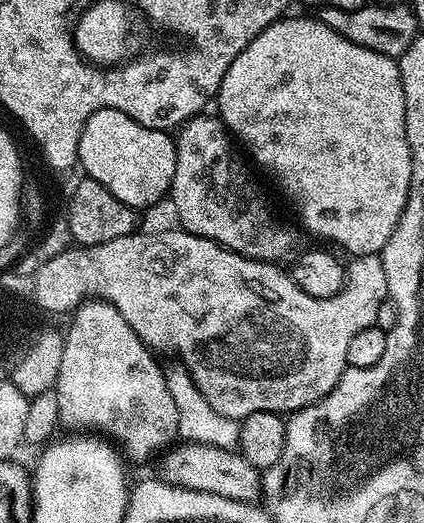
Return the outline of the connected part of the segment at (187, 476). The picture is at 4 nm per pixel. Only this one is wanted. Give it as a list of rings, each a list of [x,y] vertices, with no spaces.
[[[189,439],[184,443],[174,444],[160,454],[160,480],[166,481],[169,485],[182,485],[183,488],[191,491],[223,495],[223,499],[233,499],[234,501],[253,503],[257,501],[256,497],[262,496],[262,470],[251,467],[251,463],[247,463],[247,459],[243,459],[240,451],[234,451],[232,448],[229,450],[229,447],[220,447],[212,443],[203,445],[197,440]]]

